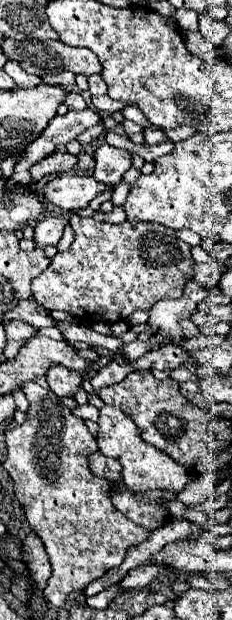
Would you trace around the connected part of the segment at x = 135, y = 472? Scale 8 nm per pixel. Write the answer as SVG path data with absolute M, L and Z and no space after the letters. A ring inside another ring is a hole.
M105 405L99 413L101 413L97 421L99 423L99 435L97 435L99 451L107 457L119 459L119 463L123 465L123 477L121 477L123 485L127 485L131 491L137 491L137 493L147 493L147 491L179 493L185 489L185 485L191 481L191 473L183 469L183 465L175 463L171 457L155 449L153 445L141 441L137 425L125 413L109 405Z

